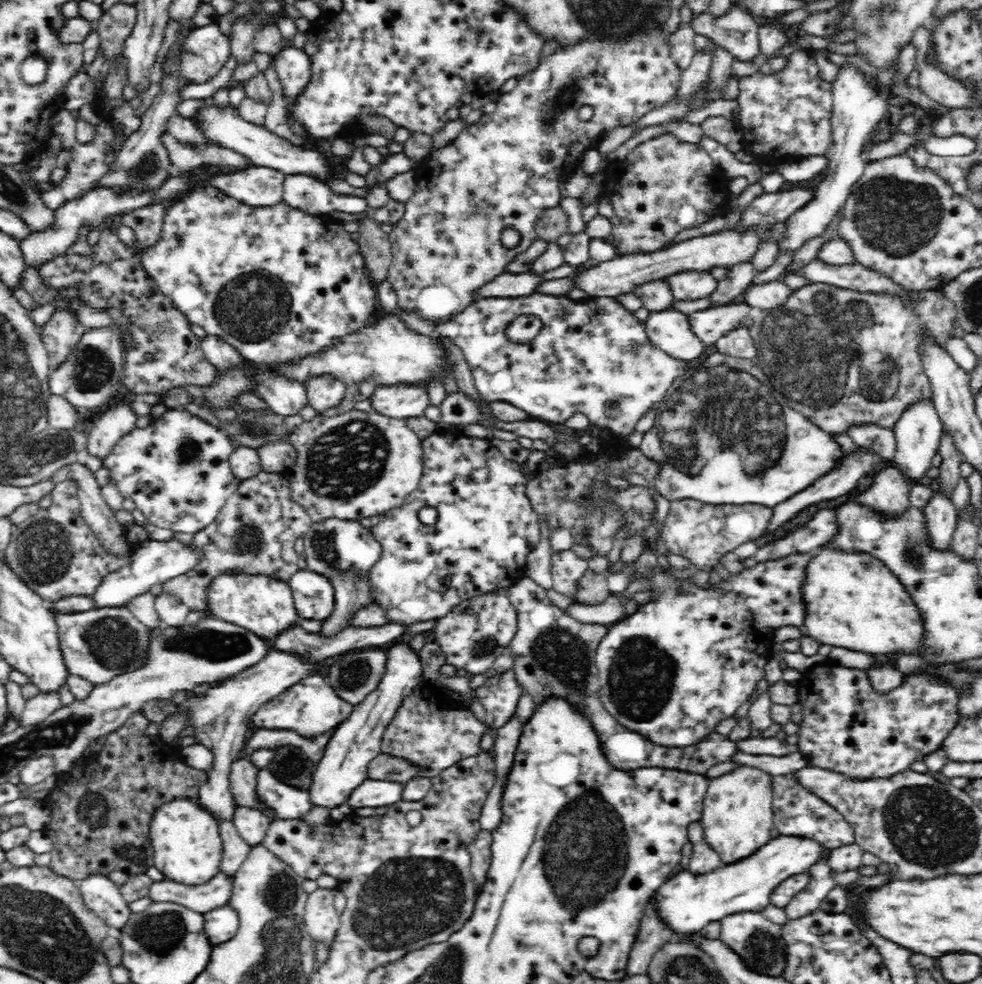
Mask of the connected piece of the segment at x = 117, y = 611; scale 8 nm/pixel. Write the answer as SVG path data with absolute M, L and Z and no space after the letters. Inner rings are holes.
M103 606L87 611L53 610L58 646L70 674L88 678L93 684L106 682L120 671L130 670L145 655L148 627L125 606Z

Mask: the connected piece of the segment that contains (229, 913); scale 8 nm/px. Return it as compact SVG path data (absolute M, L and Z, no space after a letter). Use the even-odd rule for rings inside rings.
M230 902L207 910L203 913L203 917L212 945L232 938L237 933L240 924L238 911L230 905Z

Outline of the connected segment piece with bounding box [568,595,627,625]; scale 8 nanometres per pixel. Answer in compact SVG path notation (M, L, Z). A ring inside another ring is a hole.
M622 595L609 596L604 603L598 605L584 605L576 602L568 607L568 611L584 621L608 625L622 618L622 616L626 616L624 611L624 602L626 601Z

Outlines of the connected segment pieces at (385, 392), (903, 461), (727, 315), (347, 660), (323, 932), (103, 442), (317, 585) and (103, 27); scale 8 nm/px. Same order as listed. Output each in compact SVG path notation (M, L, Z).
M424 381L379 383L371 397L376 410L398 418L419 418L430 404L430 391Z
M932 394L918 395L912 399L891 426L895 438L895 449L891 462L900 467L912 481L924 481L925 472L931 465L931 458L937 453L942 427L942 419L936 409Z
M746 303L718 304L704 310L696 310L686 315L690 331L704 344L712 346L726 330L730 330L742 317L752 314L752 308Z
M368 648L368 652L346 654L330 666L329 684L342 698L354 705L376 690L385 670L383 648Z
M318 887L307 894L303 924L314 940L329 944L335 928L339 925L338 910L334 908L332 892Z
M112 408L108 410L96 426L89 428L87 451L98 460L104 460L116 443L125 436L132 433L135 427L137 416L134 416L129 408Z
M298 569L286 583L291 588L293 607L298 617L320 620L330 614L334 597L327 578Z
M119 1L112 4L112 8L104 12L95 23L100 45L104 45L104 51L110 59L114 60L116 54L122 54L123 40L130 32L134 19L134 6Z

